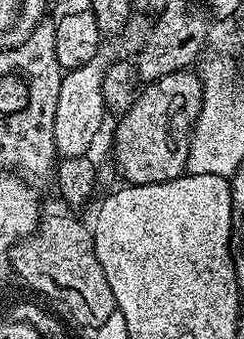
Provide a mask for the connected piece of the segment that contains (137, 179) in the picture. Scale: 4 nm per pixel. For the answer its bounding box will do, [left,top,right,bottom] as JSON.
[114,69,202,185]

